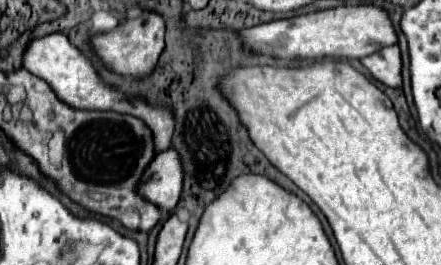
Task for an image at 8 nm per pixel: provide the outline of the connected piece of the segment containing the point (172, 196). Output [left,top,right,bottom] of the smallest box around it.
[139,148,183,212]

